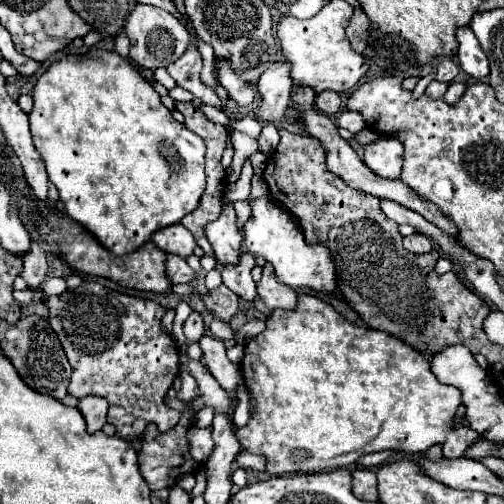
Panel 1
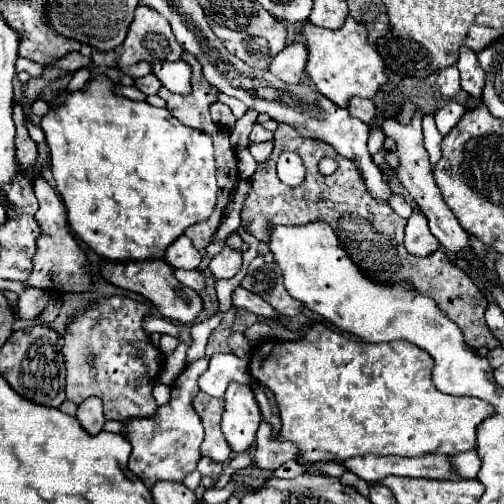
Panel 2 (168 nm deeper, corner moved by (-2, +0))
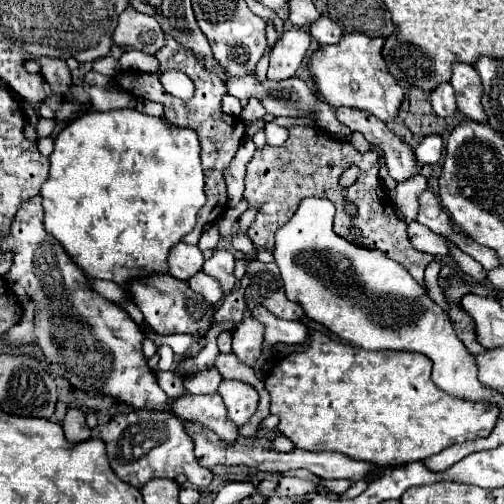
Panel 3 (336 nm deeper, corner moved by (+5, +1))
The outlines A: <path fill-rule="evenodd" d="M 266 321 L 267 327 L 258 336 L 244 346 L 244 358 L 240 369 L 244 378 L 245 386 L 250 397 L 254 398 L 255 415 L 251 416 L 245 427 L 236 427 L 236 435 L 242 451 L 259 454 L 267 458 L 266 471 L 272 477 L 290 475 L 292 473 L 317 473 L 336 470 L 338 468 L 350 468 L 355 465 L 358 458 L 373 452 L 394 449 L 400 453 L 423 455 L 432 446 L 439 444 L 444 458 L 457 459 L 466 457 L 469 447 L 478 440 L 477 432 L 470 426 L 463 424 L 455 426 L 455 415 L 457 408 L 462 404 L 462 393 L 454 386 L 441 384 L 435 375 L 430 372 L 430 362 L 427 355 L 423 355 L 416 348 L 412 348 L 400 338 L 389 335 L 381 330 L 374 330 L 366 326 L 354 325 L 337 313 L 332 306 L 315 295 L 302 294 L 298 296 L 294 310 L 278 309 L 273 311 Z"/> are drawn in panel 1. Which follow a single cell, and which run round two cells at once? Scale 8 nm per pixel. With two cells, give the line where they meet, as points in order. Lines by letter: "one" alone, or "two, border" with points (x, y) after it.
A: one

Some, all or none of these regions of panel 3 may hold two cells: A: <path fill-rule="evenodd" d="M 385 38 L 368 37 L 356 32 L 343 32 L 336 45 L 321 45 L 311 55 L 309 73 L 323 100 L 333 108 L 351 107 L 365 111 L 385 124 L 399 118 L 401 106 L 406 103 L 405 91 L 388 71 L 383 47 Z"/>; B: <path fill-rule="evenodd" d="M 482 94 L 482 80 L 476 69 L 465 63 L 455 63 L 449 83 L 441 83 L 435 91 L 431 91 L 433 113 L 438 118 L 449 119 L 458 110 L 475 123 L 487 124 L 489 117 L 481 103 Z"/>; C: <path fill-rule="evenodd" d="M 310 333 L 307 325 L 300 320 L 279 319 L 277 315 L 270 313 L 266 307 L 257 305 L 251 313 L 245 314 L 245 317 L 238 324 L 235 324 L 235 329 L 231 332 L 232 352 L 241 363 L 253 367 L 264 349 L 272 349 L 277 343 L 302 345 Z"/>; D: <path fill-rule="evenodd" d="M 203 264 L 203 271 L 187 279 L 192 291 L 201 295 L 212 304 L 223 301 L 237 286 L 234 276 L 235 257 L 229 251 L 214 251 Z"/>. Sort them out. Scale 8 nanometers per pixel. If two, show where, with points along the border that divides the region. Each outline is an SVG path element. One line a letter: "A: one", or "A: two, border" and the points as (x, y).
A: one
B: two, border (449, 81), (454, 91), (457, 109)
C: two, border (249, 313), (264, 329), (262, 345), (264, 348)
D: two, border (202, 271), (212, 276), (226, 294)

